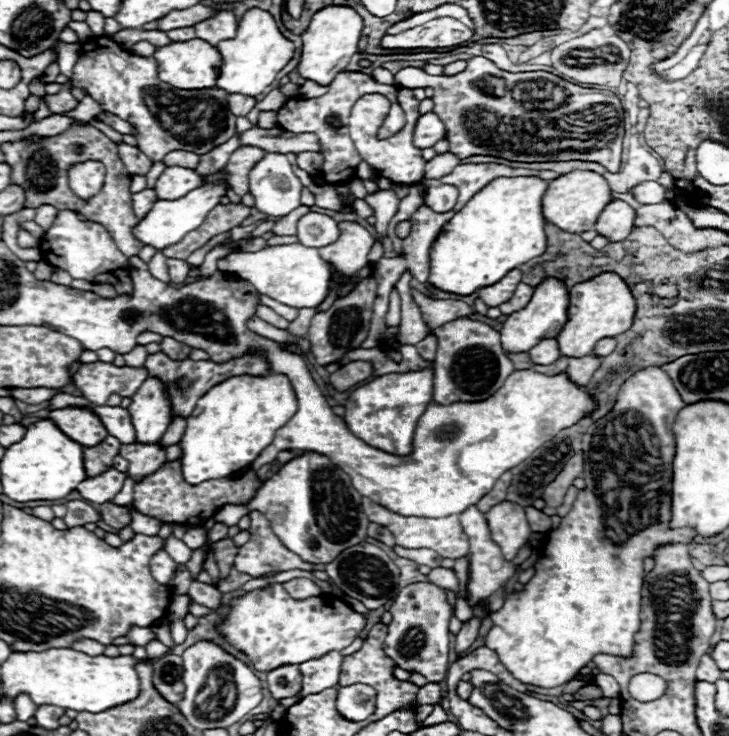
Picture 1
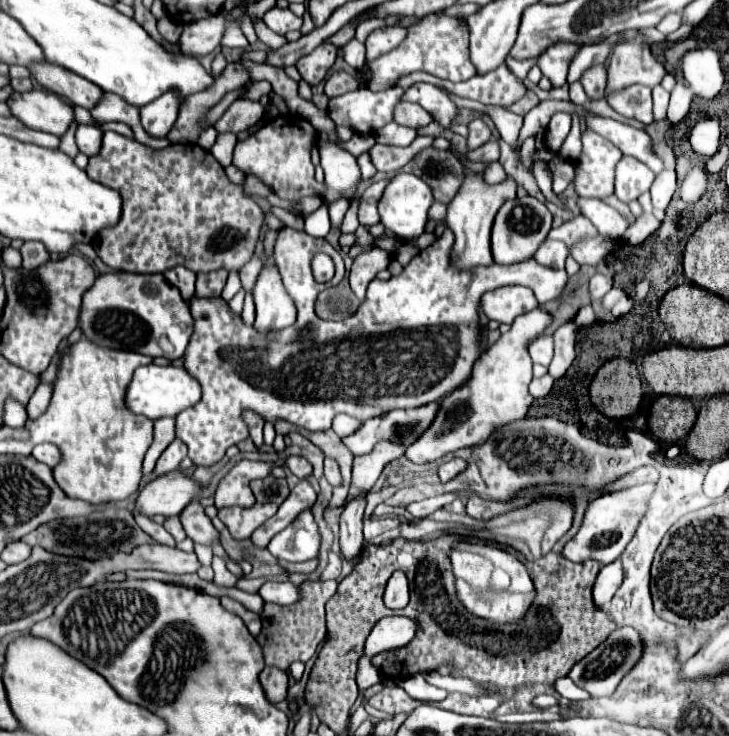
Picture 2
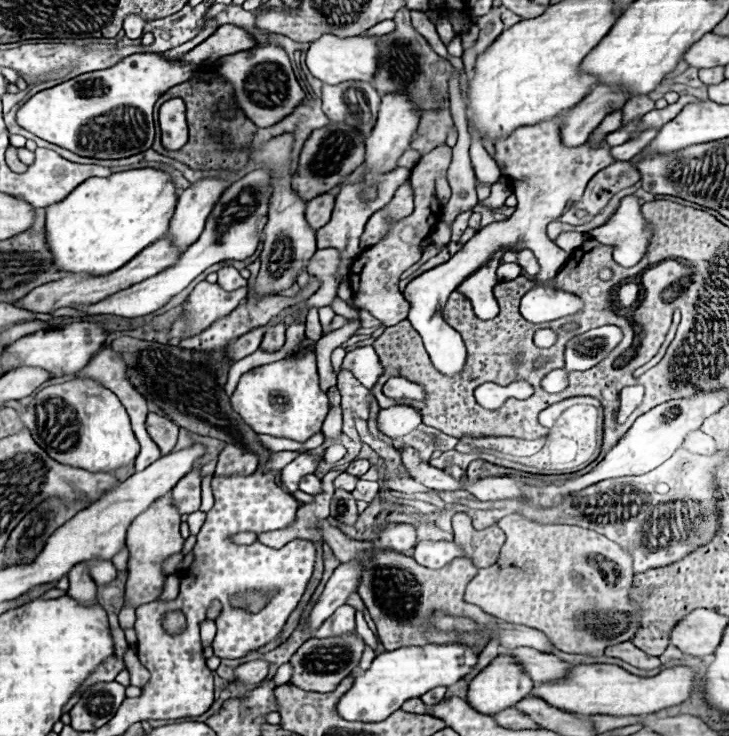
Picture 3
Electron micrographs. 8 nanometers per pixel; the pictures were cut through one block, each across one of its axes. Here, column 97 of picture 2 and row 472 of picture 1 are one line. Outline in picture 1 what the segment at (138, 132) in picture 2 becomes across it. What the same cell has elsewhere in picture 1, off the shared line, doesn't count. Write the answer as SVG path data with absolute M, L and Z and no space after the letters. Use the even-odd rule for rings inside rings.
M110 468L108 472L104 472L96 478L84 480L84 484L78 486L78 492L86 502L104 504L104 502L110 502L120 492L122 484L124 484L124 472Z

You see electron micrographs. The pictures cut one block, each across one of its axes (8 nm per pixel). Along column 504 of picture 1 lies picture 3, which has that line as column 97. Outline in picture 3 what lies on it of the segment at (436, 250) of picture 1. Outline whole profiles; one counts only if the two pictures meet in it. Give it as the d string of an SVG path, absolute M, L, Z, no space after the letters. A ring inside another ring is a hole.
M140 168L140 170L116 172L110 174L108 178L84 180L84 184L72 190L72 194L68 194L60 204L52 204L46 208L46 240L52 250L54 264L60 270L68 270L72 274L88 272L96 276L122 268L146 246L166 236L176 202L178 202L176 184L172 182L172 176L166 170Z

